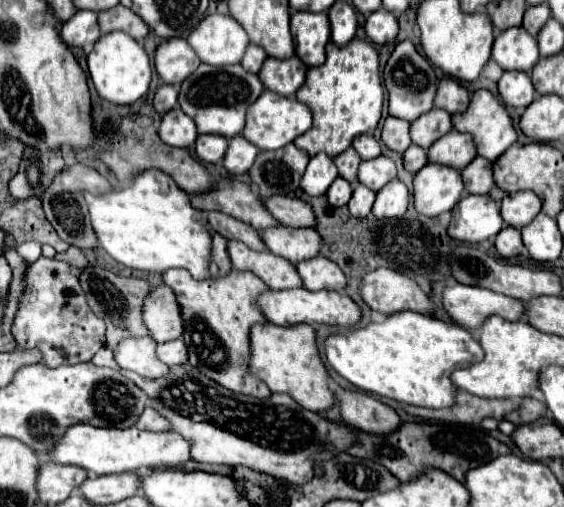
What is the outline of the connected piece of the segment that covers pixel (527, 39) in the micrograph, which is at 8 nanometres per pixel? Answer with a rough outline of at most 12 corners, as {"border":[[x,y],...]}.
{"border":[[521,26],[503,30],[491,60],[529,74],[539,60],[537,40]]}

